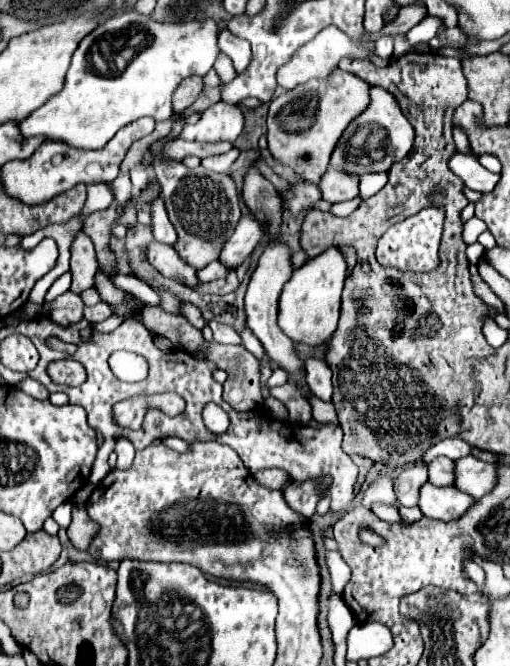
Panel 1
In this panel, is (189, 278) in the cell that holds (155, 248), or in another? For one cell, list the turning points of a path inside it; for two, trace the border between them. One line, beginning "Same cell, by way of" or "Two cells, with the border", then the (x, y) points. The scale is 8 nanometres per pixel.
Same cell, by way of (174, 265)

